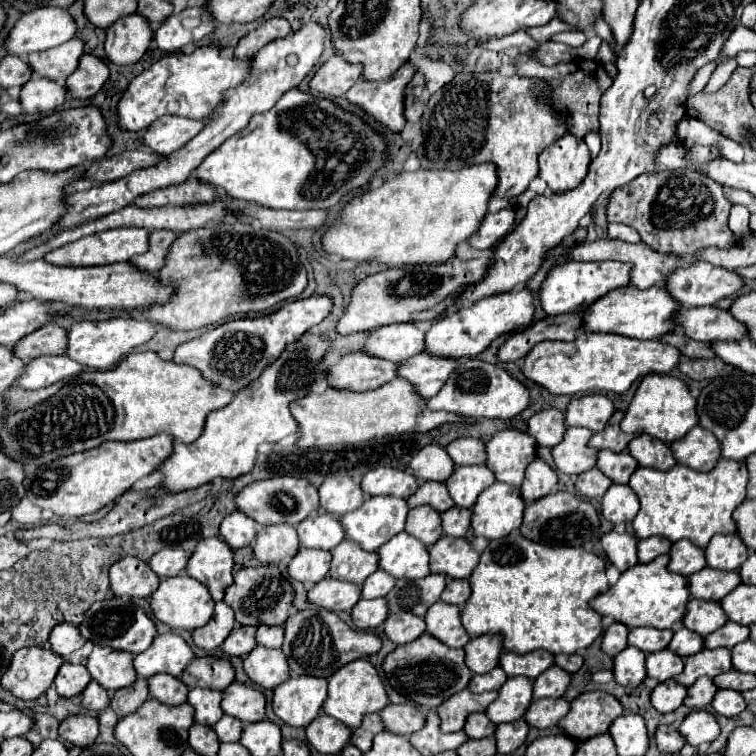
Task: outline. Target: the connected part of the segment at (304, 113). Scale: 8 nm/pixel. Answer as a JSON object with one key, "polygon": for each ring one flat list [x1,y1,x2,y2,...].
{"polygon":[[291,89,273,109,251,117,239,135,233,135,219,149,209,153,195,169,195,177,215,189,221,187,225,195,235,201,251,201,269,209,329,209,347,193,361,189,373,179,385,163,385,151,383,139,363,119,323,97]]}

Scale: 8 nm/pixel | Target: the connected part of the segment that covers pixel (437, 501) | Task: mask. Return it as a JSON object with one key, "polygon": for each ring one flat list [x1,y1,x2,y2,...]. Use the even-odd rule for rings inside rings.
{"polygon":[[421,483,419,489,407,499,409,507,419,507,419,505,431,505,435,507,437,511,447,511,451,509,453,505,447,505,447,503,453,503,449,493,447,493,447,485,445,483]]}

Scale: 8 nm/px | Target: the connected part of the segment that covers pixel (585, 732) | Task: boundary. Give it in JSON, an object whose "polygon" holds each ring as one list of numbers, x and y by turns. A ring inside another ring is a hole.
{"polygon":[[585,691,571,701,571,711,559,721,559,729,577,741,587,741,609,731,611,721,623,715,621,703,605,691]]}

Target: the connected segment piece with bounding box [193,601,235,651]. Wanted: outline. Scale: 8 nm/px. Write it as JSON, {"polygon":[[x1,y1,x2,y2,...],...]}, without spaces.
{"polygon":[[221,601,215,605,215,613,213,613,211,621,193,631,193,643,201,649,213,651,223,645,223,641,227,639,227,635,231,633,233,627,235,627,235,613,229,605,225,605]]}

